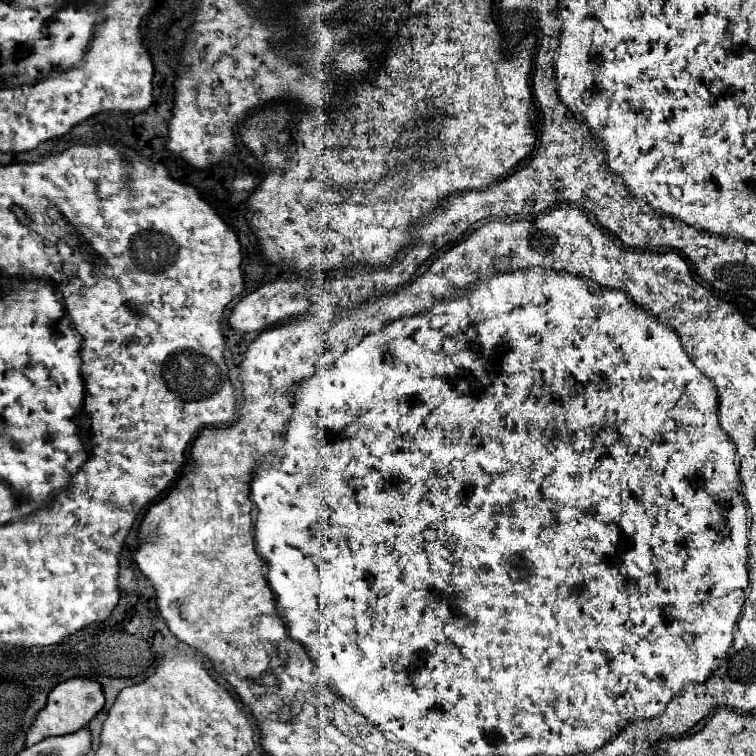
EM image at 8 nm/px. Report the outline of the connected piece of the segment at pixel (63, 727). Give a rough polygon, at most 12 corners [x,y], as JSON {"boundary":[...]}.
{"boundary":[[100,682],[58,684],[26,746],[84,728],[104,706]]}

